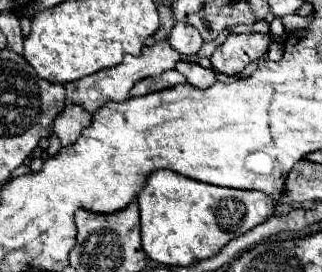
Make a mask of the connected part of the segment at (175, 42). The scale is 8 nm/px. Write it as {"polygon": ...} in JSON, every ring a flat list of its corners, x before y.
{"polygon":[[177,22,169,36,169,44,181,56,193,56,203,46,203,38,199,36,199,32,193,26,189,26,185,22]]}

